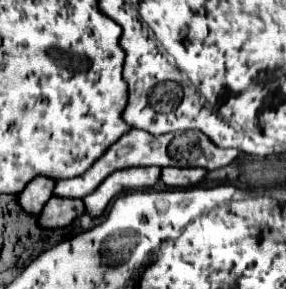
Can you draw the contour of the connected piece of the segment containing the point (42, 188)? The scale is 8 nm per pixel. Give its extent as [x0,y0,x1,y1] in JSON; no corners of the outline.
[19,179,53,215]

